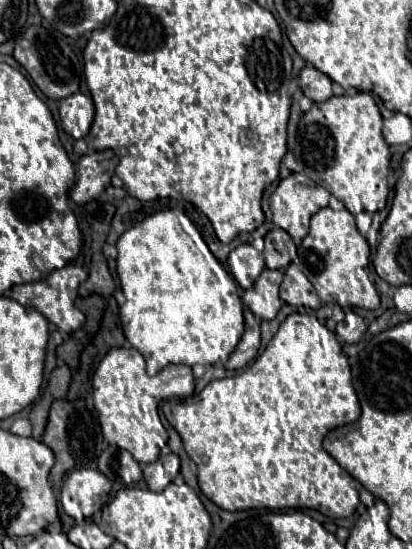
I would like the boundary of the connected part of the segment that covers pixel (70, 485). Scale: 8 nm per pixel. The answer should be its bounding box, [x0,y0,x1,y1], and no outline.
[61,467,109,524]

